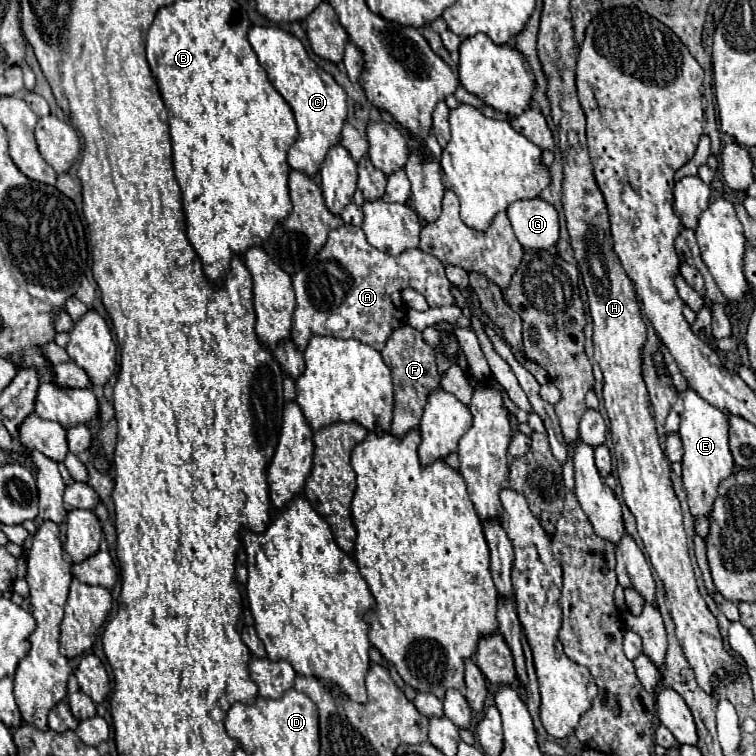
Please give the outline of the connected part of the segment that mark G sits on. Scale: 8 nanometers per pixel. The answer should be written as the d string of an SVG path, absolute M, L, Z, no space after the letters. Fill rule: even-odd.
M543 198L517 200L507 208L507 216L523 248L547 250L559 238L559 214Z

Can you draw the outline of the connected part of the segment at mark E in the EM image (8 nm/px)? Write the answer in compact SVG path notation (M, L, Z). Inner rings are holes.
M685 388L679 392L683 398L683 410L679 436L683 442L683 486L687 490L687 502L691 508L691 514L695 518L695 530L703 538L709 534L709 512L713 506L713 500L717 496L717 486L723 478L727 478L733 472L733 456L729 452L729 420L727 414L719 408L705 402L693 388Z

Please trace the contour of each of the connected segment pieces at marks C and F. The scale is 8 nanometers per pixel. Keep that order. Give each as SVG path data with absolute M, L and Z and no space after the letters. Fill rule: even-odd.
M251 26L249 42L259 56L259 64L265 68L275 90L287 100L297 122L297 140L287 152L291 168L315 176L325 160L325 154L333 144L341 140L341 128L347 118L345 90L327 74L317 62L311 60L301 40L277 26Z
M399 326L391 332L385 348L381 350L385 364L391 368L393 386L395 386L395 404L393 404L393 420L391 420L391 434L403 436L405 432L419 426L423 406L427 400L429 390L439 386L439 372L435 362L435 350L421 338L421 332L411 326Z

